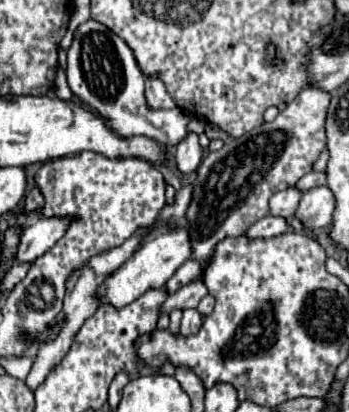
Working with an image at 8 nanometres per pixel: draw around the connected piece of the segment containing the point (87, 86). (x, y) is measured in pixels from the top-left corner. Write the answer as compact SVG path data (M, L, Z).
M87 19L85 23L81 23L75 33L73 33L73 43L69 47L67 53L67 83L71 87L71 91L75 93L75 97L79 101L83 101L89 109L93 109L95 113L99 113L107 127L117 133L119 137L149 137L155 139L159 145L171 149L177 147L185 137L187 137L187 123L191 119L191 115L179 111L179 107L175 107L175 111L147 111L147 103L145 103L145 79L143 73L139 71L139 65L135 63L135 55L133 51L127 47L127 43L115 35L111 29L107 29L103 23Z

